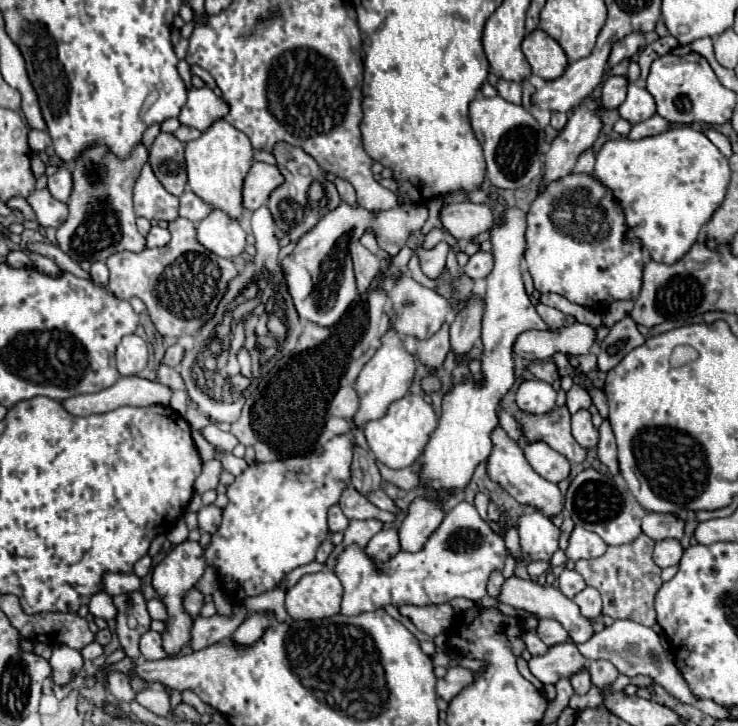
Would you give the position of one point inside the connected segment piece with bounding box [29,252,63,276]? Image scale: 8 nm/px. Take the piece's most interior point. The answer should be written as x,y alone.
43,264

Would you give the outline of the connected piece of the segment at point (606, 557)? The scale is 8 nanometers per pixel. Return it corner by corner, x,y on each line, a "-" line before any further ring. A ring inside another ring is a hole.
639,534
633,542
623,544
623,546
609,546
607,552
599,558
593,560
579,560
575,564
575,570
585,578
587,586
593,586
599,590
603,598
603,614
619,620
619,618
629,618
635,620
643,626
653,626
655,624
655,594
661,588
661,568
657,568
651,560
655,542

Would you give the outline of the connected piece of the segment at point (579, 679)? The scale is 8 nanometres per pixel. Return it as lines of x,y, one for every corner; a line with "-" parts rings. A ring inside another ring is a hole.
583,670
583,672
579,672
579,674
575,674
573,678
571,678
571,684
573,684
573,690
577,692
577,694
587,694
589,692
589,688
591,688
591,678
589,678
589,672
587,670

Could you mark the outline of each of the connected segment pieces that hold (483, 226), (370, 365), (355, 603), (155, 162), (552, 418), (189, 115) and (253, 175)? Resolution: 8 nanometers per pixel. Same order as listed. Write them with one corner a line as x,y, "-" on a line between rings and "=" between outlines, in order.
459,202
441,210
441,222
457,240
471,240
493,226
493,210
489,204
=
387,330
387,334
383,336
383,346
375,352
375,356
365,364
365,368
357,376
355,390
359,396
359,410
349,420
349,430
353,432
355,428
361,428
375,418
383,418
389,410
389,404
407,394
413,382
413,374
415,374
415,358
401,346
401,336
393,330
=
461,502
447,512
445,520
425,542
421,552
399,552
387,564
373,564
359,546
349,546
335,564
335,574
345,590
341,614
357,616
361,612
383,608
385,604
443,604
457,596
479,602
487,594
485,586
489,574
503,568
503,560
503,538
491,530
473,504
=
161,132
151,144
151,152
149,152
149,164
157,180
173,196
181,196
187,184
183,154
185,154
185,146
169,132
=
563,406
559,410
553,410
545,416
531,416
521,412
519,426
523,434
533,440
547,442
553,450
563,454
571,464
581,464
587,456
587,450
581,448
575,438
571,436
571,424
569,424
569,410
=
191,88
187,94
187,104
179,114
179,122
205,132
211,124
229,114
229,104
217,96
211,88
=
255,162
245,176
243,184
243,206
247,210
257,210
267,204
271,192
285,182
281,170
273,164

